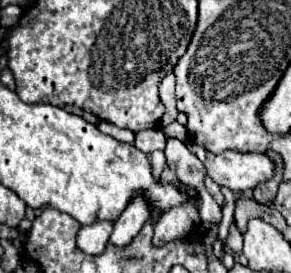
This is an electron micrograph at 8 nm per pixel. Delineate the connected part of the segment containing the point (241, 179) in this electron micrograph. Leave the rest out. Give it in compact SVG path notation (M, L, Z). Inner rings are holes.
M191 140L185 144L207 166L209 176L233 192L251 190L275 174L275 162L267 154L223 152L215 156Z

